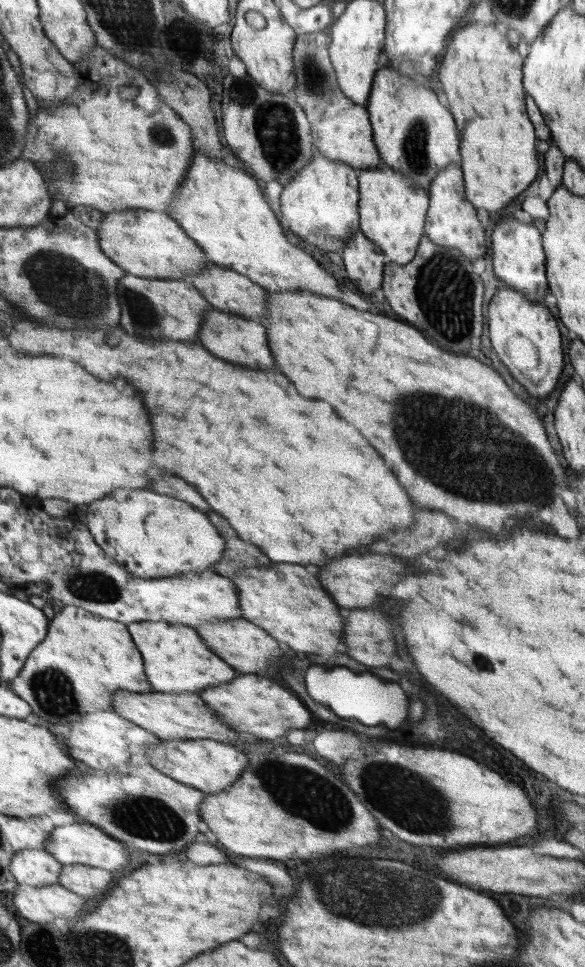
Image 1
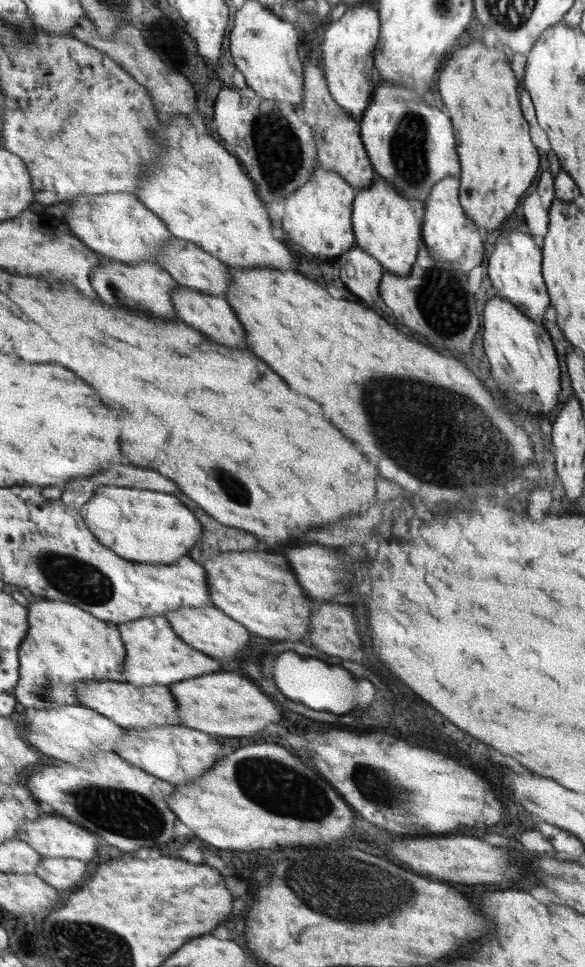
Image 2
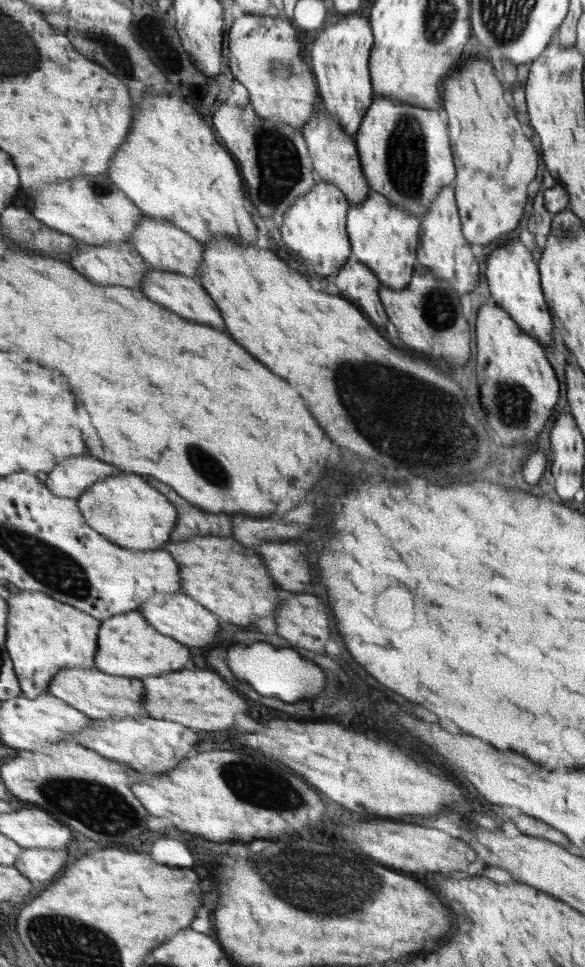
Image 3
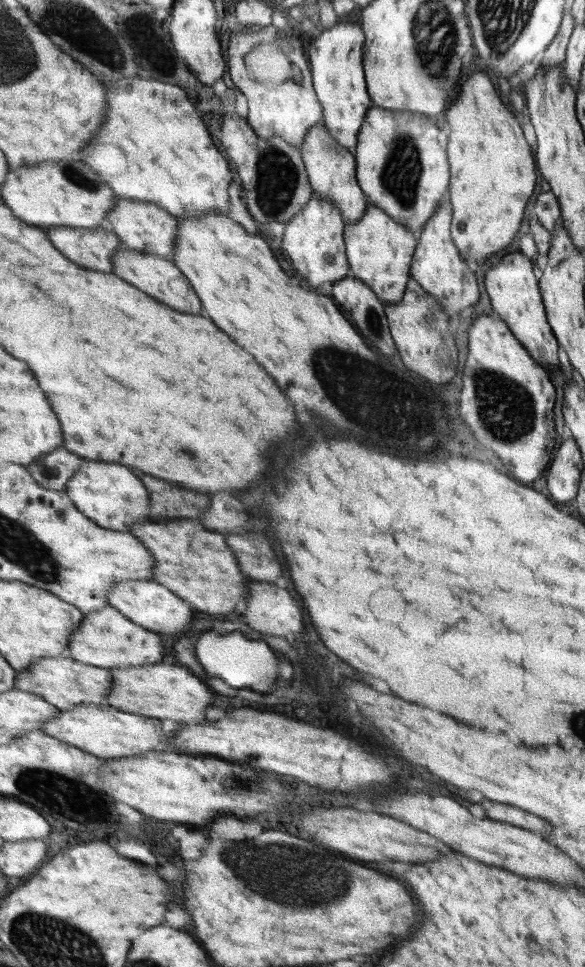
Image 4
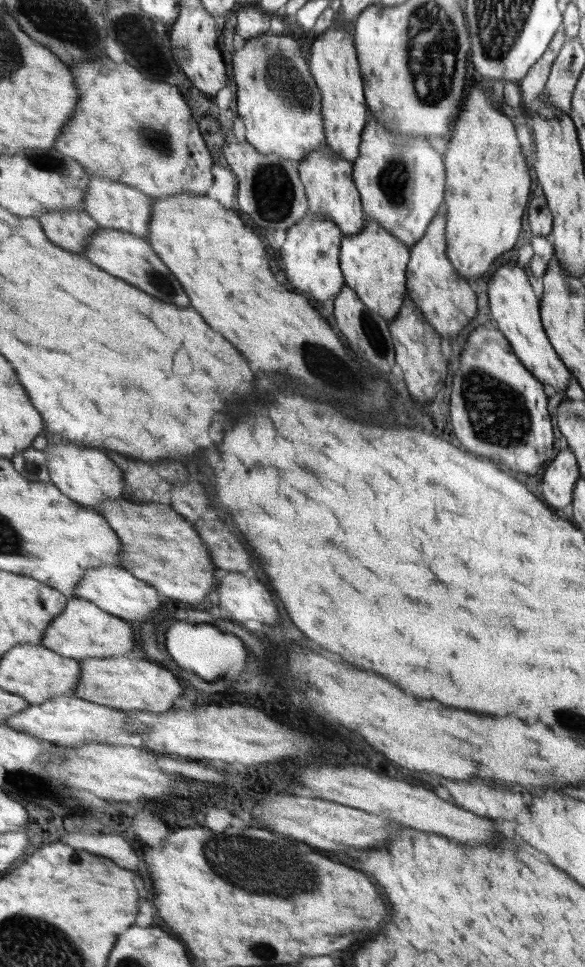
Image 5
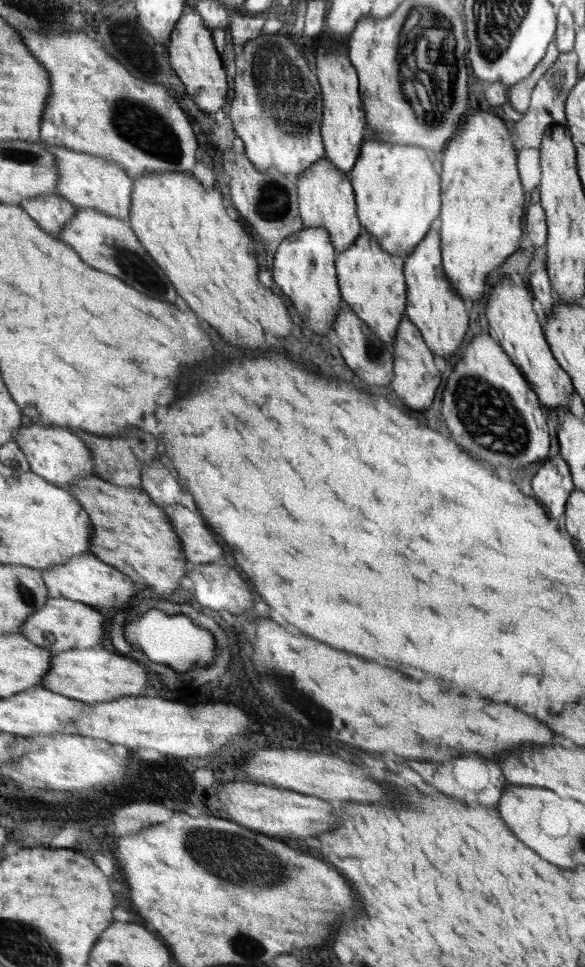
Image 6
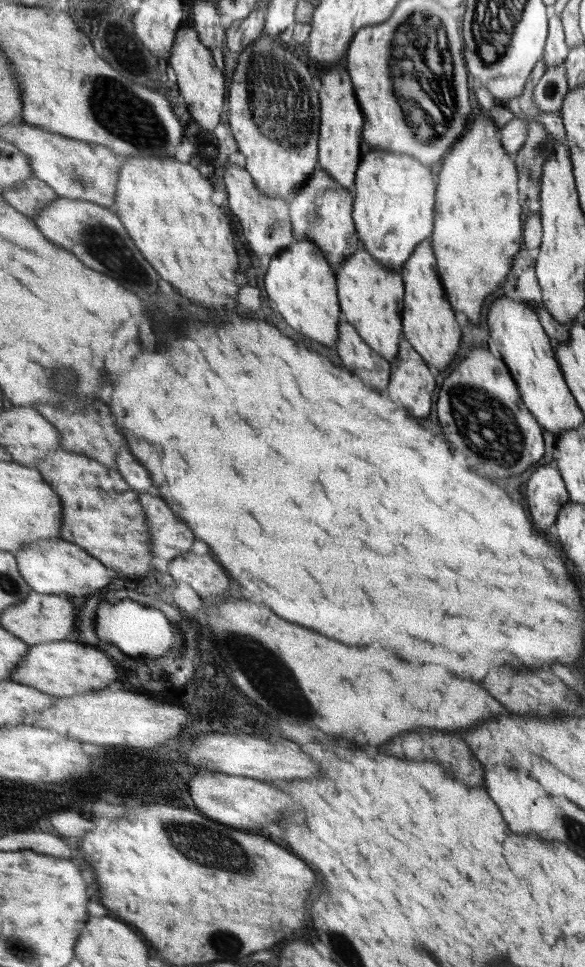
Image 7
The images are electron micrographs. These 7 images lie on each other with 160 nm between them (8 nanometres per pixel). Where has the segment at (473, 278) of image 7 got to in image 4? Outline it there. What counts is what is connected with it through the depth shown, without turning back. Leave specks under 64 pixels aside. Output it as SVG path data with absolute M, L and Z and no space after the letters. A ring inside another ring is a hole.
M472 74L464 84L462 84L462 92L458 94L458 98L450 104L450 108L446 110L446 120L448 120L448 126L450 126L450 138L448 138L448 162L450 162L450 172L452 172L452 178L450 178L450 202L453 206L453 215L451 223L451 235L454 241L454 244L458 247L459 253L462 255L462 258L466 261L468 258L474 258L476 262L480 260L486 260L490 254L498 252L506 248L508 244L514 240L514 236L520 235L524 230L522 227L522 220L524 218L524 210L528 206L528 200L530 196L534 194L536 190L536 163L535 157L530 150L530 146L526 144L524 140L524 134L522 134L522 126L518 124L518 120L512 116L512 112L506 108L504 100L500 97L499 91L490 82L490 78L486 74Z

